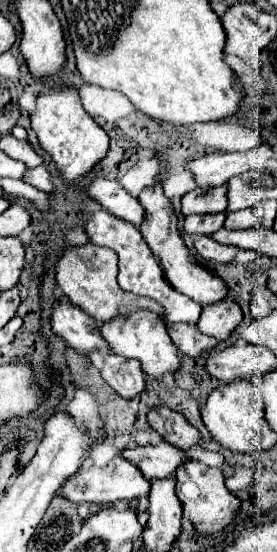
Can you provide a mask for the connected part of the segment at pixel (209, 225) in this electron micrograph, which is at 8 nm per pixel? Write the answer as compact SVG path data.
M216 213L216 215L190 215L190 217L186 217L184 229L190 235L212 235L212 233L216 233L224 225L224 219L226 219L224 213Z

